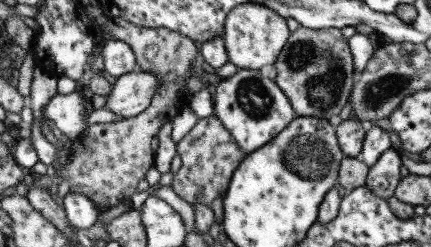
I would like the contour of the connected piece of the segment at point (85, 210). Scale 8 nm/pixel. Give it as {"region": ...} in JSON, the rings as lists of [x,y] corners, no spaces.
{"region":[[[68,192],[58,201],[64,209],[67,221],[74,228],[90,228],[98,218],[98,210],[94,202],[90,202],[86,195],[78,192]]]}

